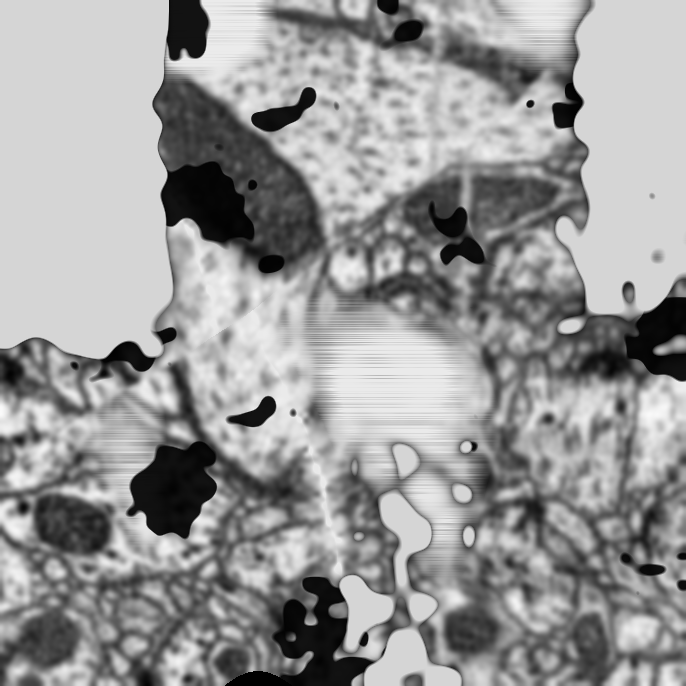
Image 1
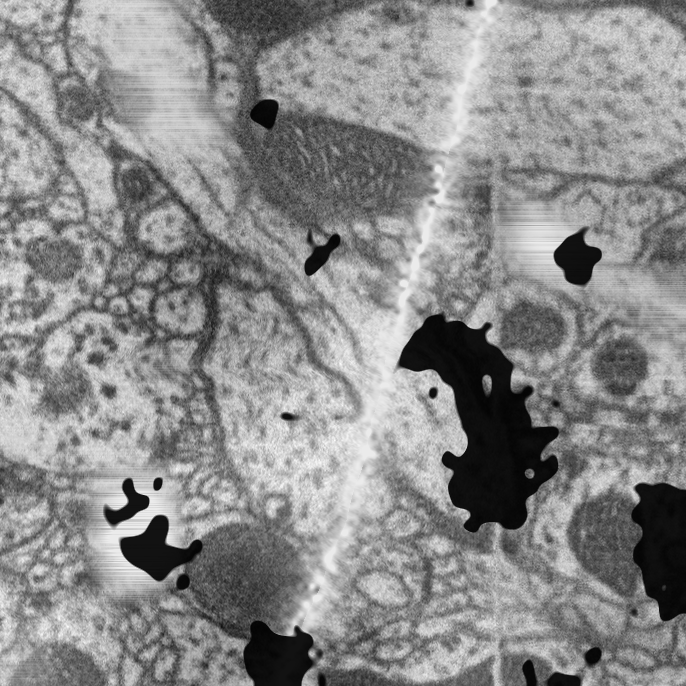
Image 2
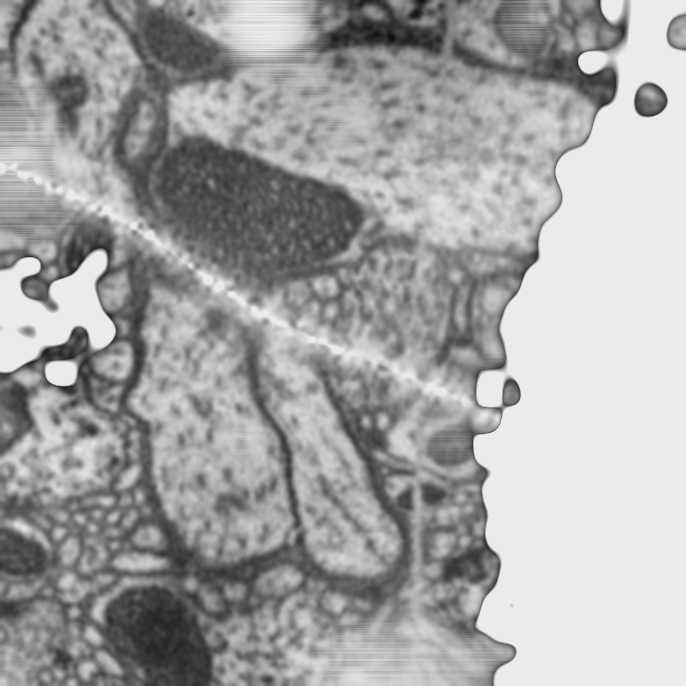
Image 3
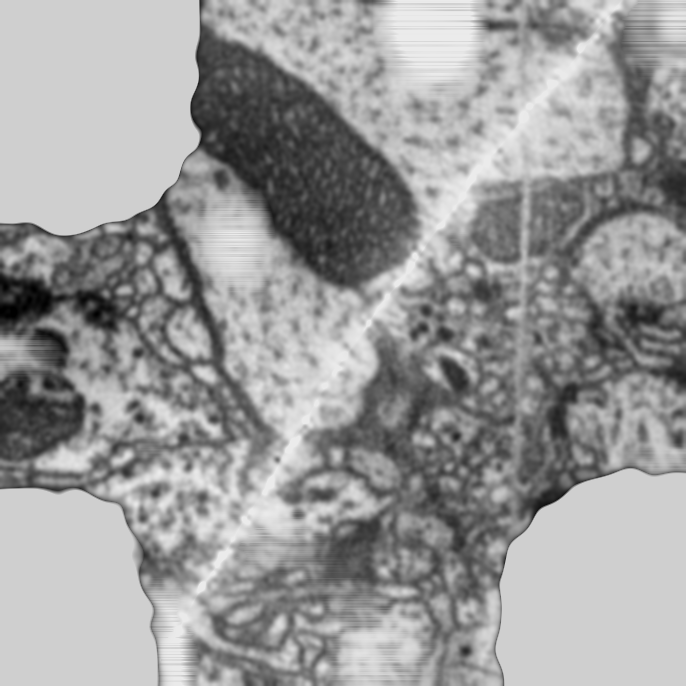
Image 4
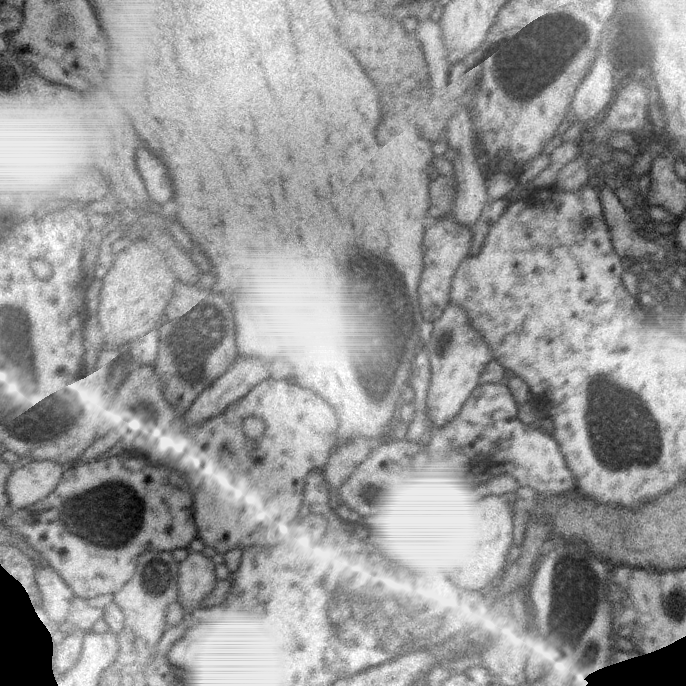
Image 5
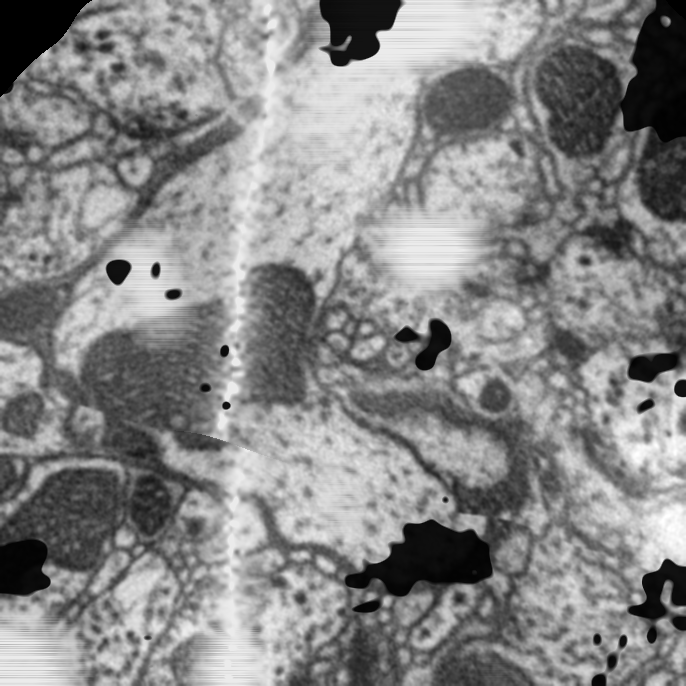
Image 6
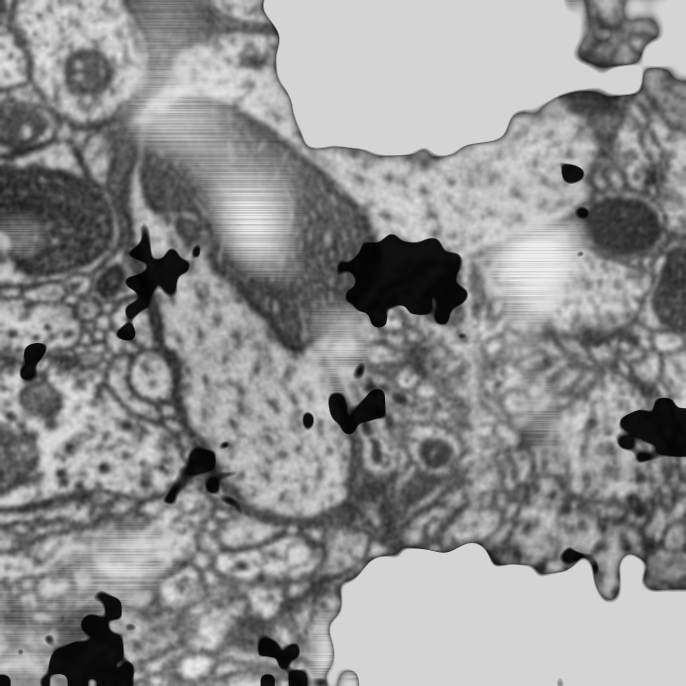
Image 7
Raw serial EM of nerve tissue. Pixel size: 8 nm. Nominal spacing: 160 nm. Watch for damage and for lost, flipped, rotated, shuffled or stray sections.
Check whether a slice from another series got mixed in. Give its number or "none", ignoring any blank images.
5

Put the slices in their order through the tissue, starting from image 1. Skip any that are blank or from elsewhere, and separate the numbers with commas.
1, 4, 7, 6, 3, 2

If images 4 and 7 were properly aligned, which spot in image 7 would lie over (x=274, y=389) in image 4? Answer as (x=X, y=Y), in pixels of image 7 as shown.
(x=247, y=445)

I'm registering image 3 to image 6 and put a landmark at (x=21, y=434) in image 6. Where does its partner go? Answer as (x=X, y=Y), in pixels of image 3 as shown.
(x=46, y=85)

